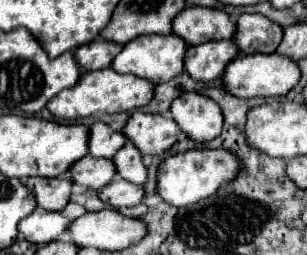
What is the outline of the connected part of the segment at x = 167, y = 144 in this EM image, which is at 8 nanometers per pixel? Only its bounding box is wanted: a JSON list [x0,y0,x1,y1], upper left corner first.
[121,113,179,155]

